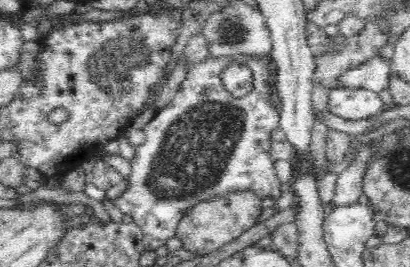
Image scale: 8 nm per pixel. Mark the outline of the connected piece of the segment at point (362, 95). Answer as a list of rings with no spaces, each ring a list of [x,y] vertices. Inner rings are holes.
[[[334,87],[330,97],[331,113],[348,119],[370,117],[384,109],[384,101],[379,93],[368,89],[346,90]]]

